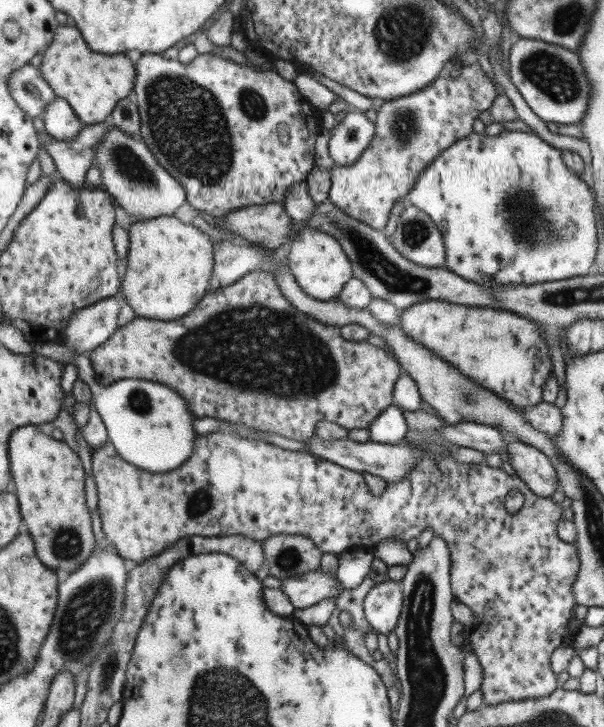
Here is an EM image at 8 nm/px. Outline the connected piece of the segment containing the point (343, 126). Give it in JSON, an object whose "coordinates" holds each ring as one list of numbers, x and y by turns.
{"coordinates":[[350,110,345,118,329,129,327,152,334,166,353,164,369,146,375,127,360,111]]}

